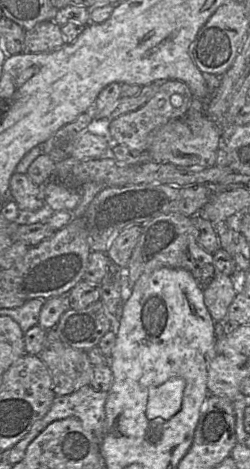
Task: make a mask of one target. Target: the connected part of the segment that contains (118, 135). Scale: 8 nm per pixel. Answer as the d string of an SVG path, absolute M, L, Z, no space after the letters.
M177 80L163 81L159 84L154 96L143 106L110 122L110 136L117 145L125 145L130 149L147 154L149 134L169 121L183 117L189 110L192 100L193 94L184 82Z

